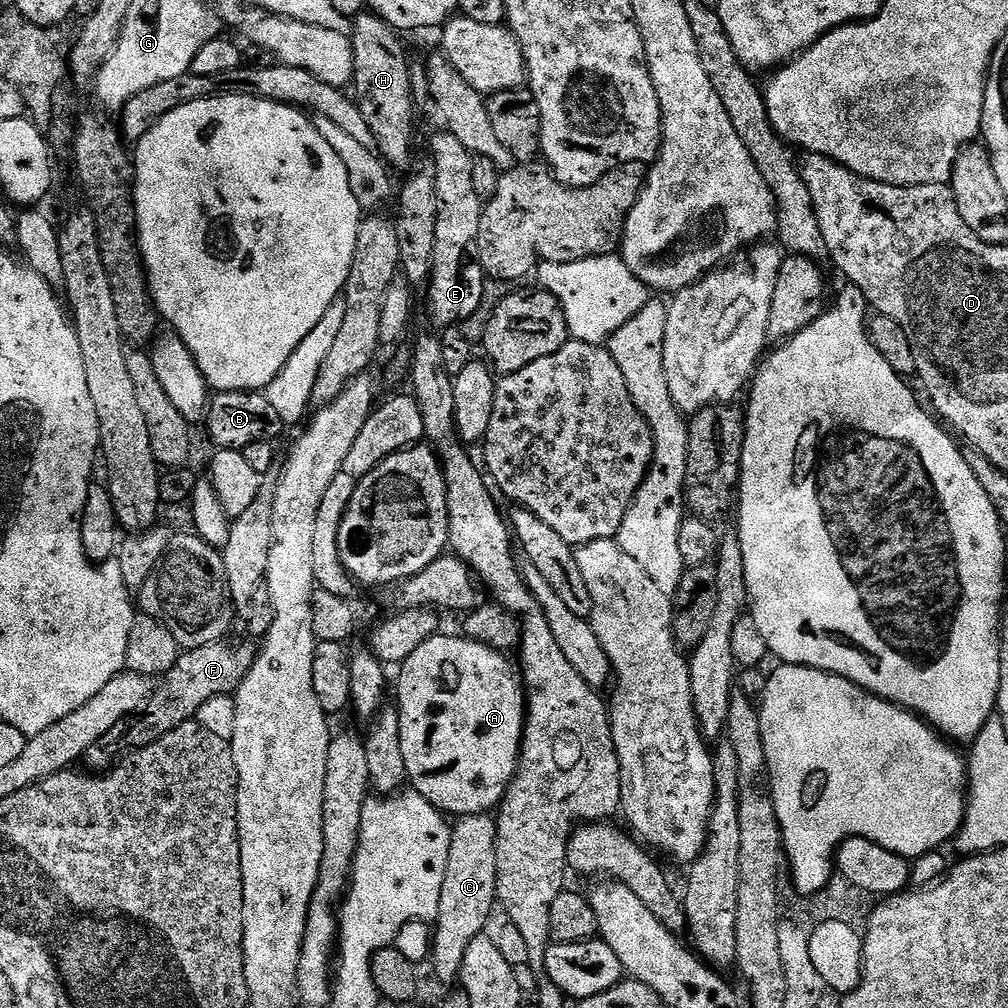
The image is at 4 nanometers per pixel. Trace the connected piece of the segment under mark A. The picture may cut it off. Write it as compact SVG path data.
M437 634L431 636L426 642L422 642L422 646L418 646L418 650L414 650L414 654L410 654L410 658L406 658L398 668L398 672L400 672L398 711L400 725L402 726L402 755L406 758L408 784L415 792L422 794L422 798L430 801L439 812L443 812L449 817L459 818L479 812L488 814L499 809L516 773L516 766L520 762L520 744L524 741L524 721L526 719L526 689L518 675L517 665L513 661L511 664L505 653L495 652L490 646L486 646L477 640L470 640L463 634L457 634L457 636L444 635Z

